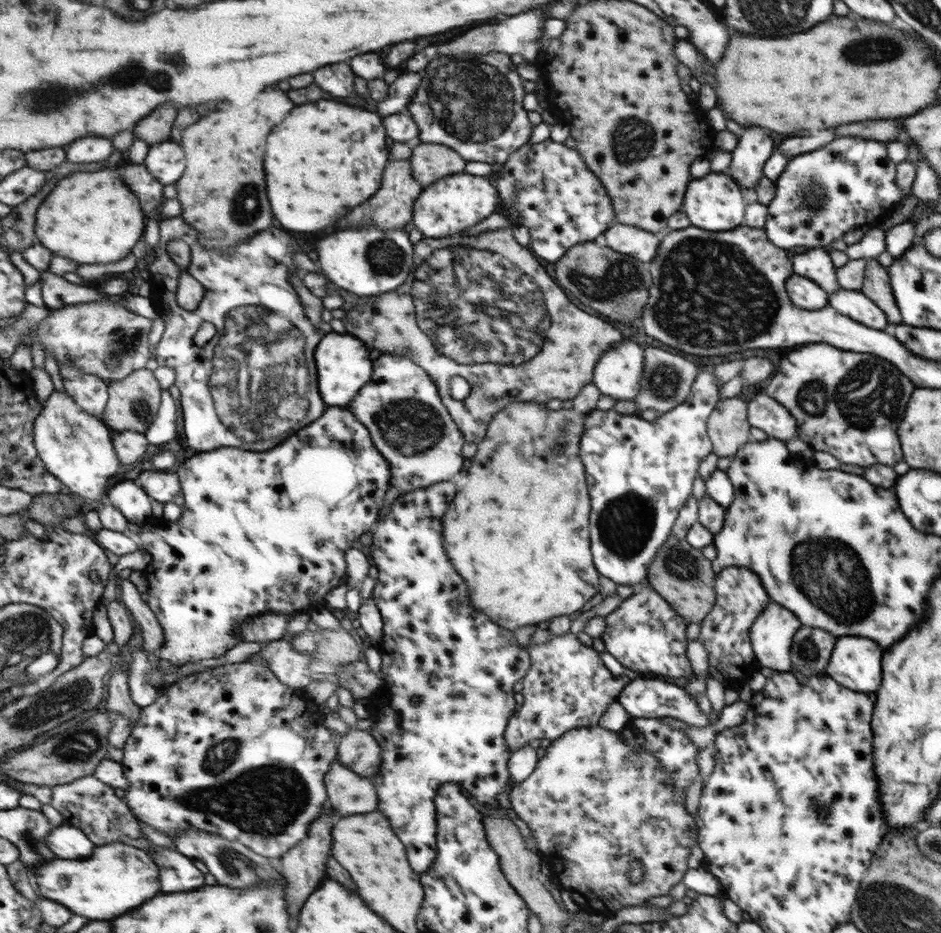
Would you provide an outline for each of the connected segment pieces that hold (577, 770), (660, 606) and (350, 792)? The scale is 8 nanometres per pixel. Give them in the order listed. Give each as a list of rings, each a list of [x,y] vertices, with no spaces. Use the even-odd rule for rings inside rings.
[[[598,724],[592,727],[579,727],[576,729],[564,732],[559,738],[552,740],[545,749],[545,754],[537,761],[532,773],[529,774],[525,780],[517,782],[510,786],[508,792],[508,799],[510,806],[529,828],[531,838],[535,843],[535,848],[539,852],[539,856],[543,858],[544,862],[549,866],[549,878],[557,880],[560,885],[560,890],[568,891],[574,896],[574,901],[587,902],[590,907],[594,908],[599,914],[611,916],[613,912],[622,907],[637,907],[644,906],[643,903],[648,898],[667,895],[671,890],[673,884],[681,883],[681,878],[687,873],[687,857],[690,853],[690,848],[698,844],[698,828],[693,830],[693,815],[685,811],[685,795],[683,793],[676,793],[671,785],[666,782],[666,774],[663,772],[662,764],[650,753],[646,751],[636,741],[636,751],[629,750],[625,746],[625,740],[621,740],[619,732],[607,730],[600,727]],[[637,861],[643,867],[643,877],[637,880],[637,883],[631,883],[629,880],[628,868],[630,862]]]
[[[642,587],[635,594],[631,593],[629,597],[623,599],[617,608],[604,616],[605,628],[600,634],[600,638],[605,645],[605,652],[608,652],[617,662],[620,662],[624,668],[637,670],[639,674],[649,673],[673,679],[693,676],[689,657],[687,657],[687,644],[685,629],[686,619],[681,618],[670,606],[661,598],[651,587]]]
[[[338,756],[325,775],[330,794],[328,803],[338,818],[378,810],[372,779],[359,776],[353,769],[345,766]]]

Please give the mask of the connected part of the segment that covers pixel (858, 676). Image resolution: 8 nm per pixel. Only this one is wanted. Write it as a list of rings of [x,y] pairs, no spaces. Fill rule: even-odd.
[[[837,638],[833,654],[827,666],[824,666],[824,674],[844,687],[851,686],[851,690],[874,692],[879,688],[881,678],[881,656],[883,656],[881,648],[867,638]]]

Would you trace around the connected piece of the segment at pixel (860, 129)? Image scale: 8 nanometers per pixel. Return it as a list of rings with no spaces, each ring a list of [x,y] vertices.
[[[865,120],[853,124],[841,124],[835,128],[835,136],[859,136],[859,138],[878,139],[879,142],[897,140],[897,120]]]

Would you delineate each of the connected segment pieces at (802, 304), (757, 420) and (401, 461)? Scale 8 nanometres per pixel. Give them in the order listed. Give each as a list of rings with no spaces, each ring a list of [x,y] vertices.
[[[792,274],[786,282],[791,302],[803,310],[819,310],[828,302],[828,294],[812,280]]]
[[[763,391],[751,399],[747,418],[751,427],[763,431],[767,438],[772,437],[784,443],[797,439],[793,417],[789,416],[781,404],[763,394]]]
[[[381,354],[377,360],[373,360],[371,380],[367,382],[367,386],[363,386],[363,390],[355,394],[351,410],[355,412],[355,418],[359,418],[358,422],[369,432],[370,439],[389,464],[389,484],[395,485],[401,493],[409,493],[410,490],[421,489],[436,482],[449,481],[449,478],[459,472],[466,463],[461,454],[461,445],[466,441],[465,436],[458,430],[457,424],[440,402],[430,375],[417,363],[411,362],[406,355]]]

